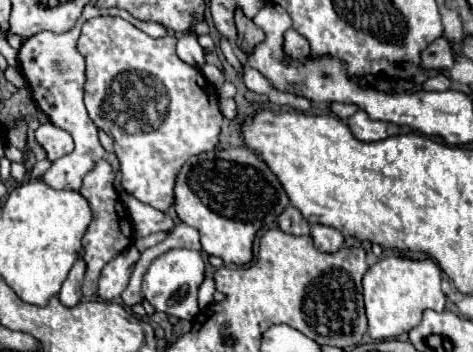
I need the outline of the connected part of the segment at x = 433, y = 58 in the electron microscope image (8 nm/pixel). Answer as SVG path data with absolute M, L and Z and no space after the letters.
M441 36L423 52L423 68L453 68L455 54L451 42Z

